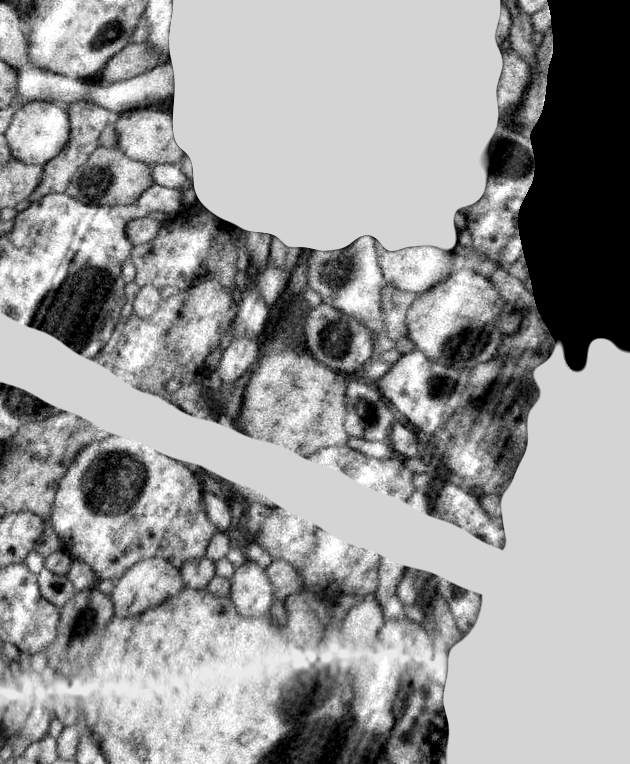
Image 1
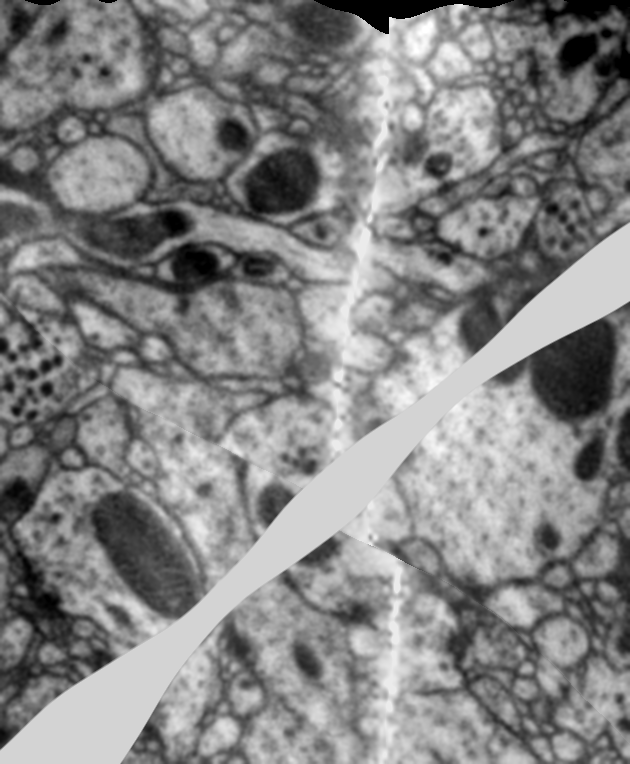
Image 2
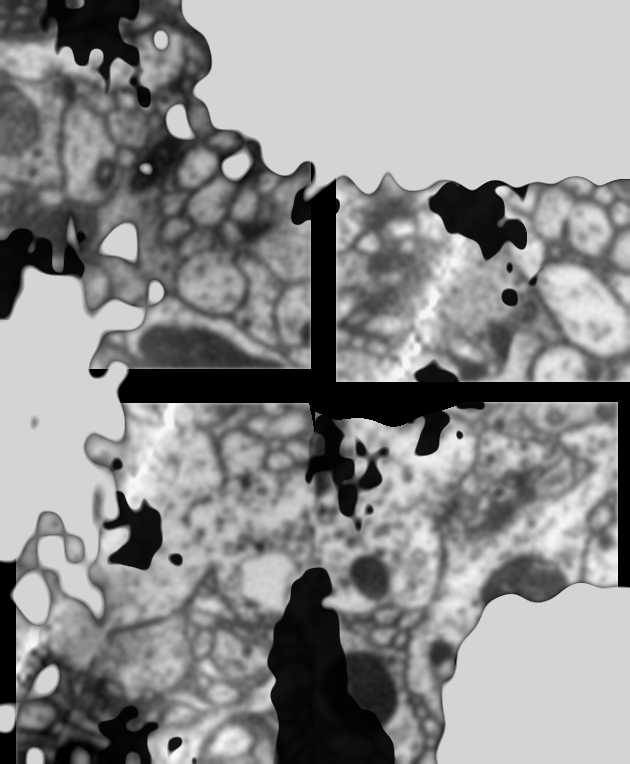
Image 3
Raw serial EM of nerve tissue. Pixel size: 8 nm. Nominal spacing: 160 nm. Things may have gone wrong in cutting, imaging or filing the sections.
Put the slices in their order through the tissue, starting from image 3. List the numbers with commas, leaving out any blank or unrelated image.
3, 1, 2

